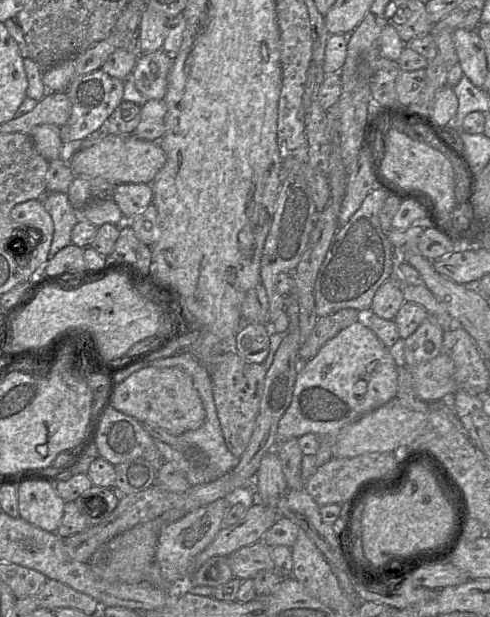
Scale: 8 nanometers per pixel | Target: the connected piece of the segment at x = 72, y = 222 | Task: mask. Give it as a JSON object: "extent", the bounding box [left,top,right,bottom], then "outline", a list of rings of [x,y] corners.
{"extent":[42,192,80,259],"outline":[[[47,192],[42,197],[42,203],[51,215],[54,224],[54,235],[49,251],[49,259],[51,259],[61,249],[72,244],[71,232],[80,221],[80,216],[70,203],[66,193]]]}

